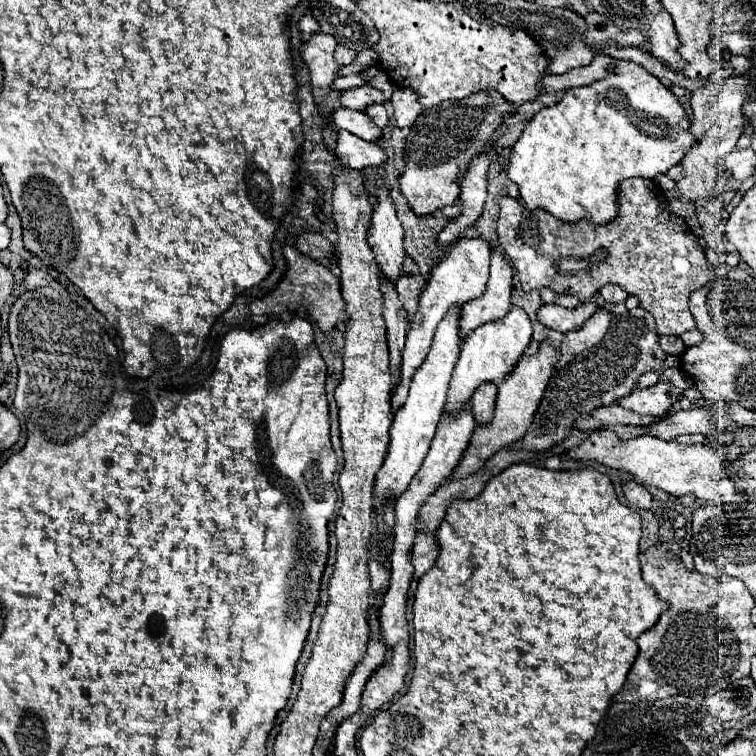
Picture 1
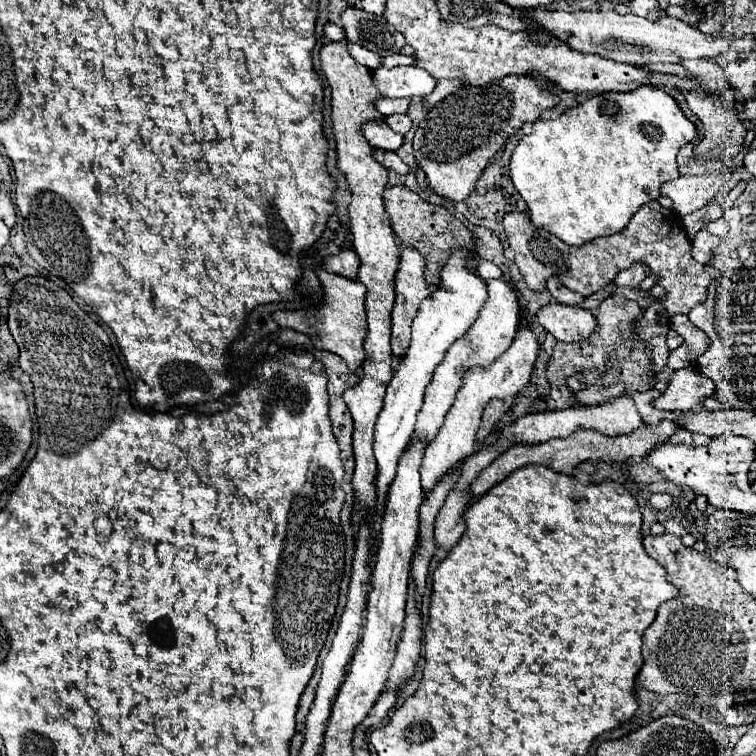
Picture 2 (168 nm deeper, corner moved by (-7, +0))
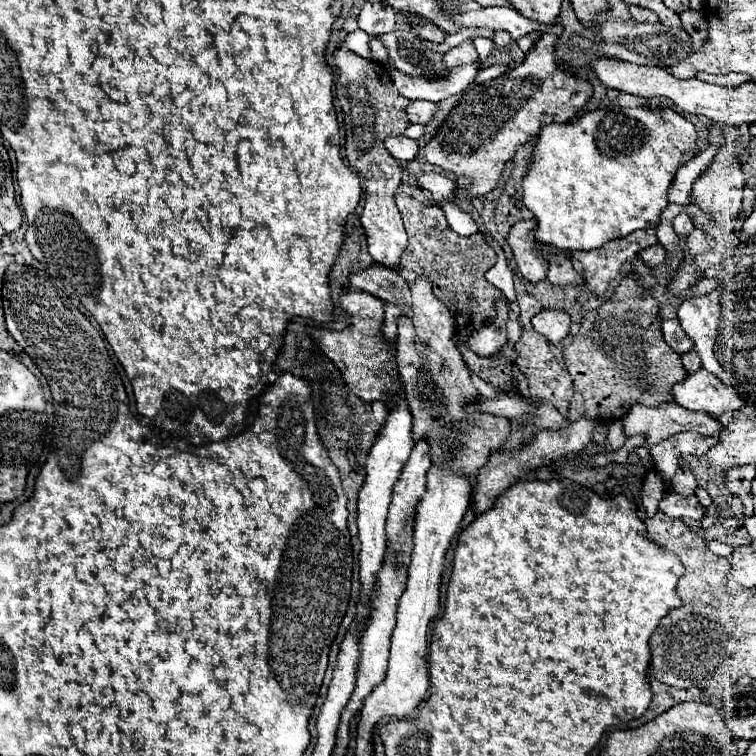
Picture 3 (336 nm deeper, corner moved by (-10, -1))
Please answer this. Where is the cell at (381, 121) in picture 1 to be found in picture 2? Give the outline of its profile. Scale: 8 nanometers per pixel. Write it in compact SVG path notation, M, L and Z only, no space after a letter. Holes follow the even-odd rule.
M393 114L393 116L387 116L385 122L387 122L395 132L399 132L399 134L403 134L403 136L405 136L405 134L409 132L409 128L411 128L411 120L409 120L407 114Z

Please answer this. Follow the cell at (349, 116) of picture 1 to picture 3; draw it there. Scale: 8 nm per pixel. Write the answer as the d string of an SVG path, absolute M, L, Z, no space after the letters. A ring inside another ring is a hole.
M400 135L400 137L388 137L388 141L386 141L384 145L386 145L388 153L390 153L394 159L402 161L402 163L410 163L410 161L414 161L416 155L418 155L418 141L408 139L408 137L404 137L404 135Z

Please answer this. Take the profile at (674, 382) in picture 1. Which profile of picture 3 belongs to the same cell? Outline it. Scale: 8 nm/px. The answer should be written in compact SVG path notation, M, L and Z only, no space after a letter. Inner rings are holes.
M704 367L690 373L682 383L672 389L674 401L690 411L704 411L718 417L726 411L738 411L746 401L730 385L724 385L720 377L708 373Z

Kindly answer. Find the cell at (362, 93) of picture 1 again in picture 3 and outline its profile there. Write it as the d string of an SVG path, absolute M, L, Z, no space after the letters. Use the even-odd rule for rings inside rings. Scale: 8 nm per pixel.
M412 101L412 105L408 107L408 119L420 125L428 125L436 113L438 113L438 103L432 101Z

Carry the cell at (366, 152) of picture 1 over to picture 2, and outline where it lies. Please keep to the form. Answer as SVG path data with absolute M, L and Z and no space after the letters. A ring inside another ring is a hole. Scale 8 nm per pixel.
M373 150L373 158L383 164L387 170L395 170L397 174L407 174L409 172L409 166L395 154L395 152L385 152L385 150Z

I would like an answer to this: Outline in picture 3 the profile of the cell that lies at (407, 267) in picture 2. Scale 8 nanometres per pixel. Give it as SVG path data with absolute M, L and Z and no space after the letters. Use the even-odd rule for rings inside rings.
M428 279L416 281L412 287L414 317L402 315L398 319L396 361L402 373L404 397L412 411L412 437L414 441L428 441L430 459L438 469L476 477L480 467L486 465L492 451L498 451L510 437L510 421L490 413L472 413L464 421L464 397L480 397L472 383L470 371L462 361L454 343L454 317L444 303L436 301Z

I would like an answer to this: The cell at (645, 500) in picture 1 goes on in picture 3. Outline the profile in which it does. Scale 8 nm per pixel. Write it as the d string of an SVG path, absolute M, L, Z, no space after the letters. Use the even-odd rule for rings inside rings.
M666 493L658 505L658 509L662 513L666 513L668 517L676 517L676 519L694 519L694 521L702 521L704 517L704 507L698 503L696 495L684 497L678 493Z

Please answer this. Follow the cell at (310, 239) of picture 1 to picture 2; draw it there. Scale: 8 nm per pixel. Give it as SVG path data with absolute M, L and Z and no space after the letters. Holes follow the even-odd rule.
M341 250L337 256L327 256L323 258L323 268L331 270L335 274L341 274L345 278L357 280L357 268L359 268L359 258L353 250Z

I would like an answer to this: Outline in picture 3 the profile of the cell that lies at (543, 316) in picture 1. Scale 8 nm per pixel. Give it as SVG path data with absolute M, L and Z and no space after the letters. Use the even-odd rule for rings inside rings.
M544 309L538 315L532 317L532 327L544 335L550 343L560 343L562 339L566 339L568 331L570 331L570 317L562 311L554 311L554 309Z

